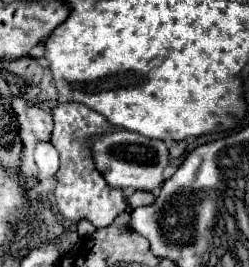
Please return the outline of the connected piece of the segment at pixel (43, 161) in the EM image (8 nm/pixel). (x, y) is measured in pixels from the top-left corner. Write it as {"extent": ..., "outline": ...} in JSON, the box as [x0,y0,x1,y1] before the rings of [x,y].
{"extent":[34,143,60,179],"outline":[[[36,143],[36,149],[34,149],[34,161],[36,161],[36,167],[38,167],[38,175],[40,179],[52,179],[60,167],[60,161],[58,161],[58,151],[50,145],[50,143]]]}

